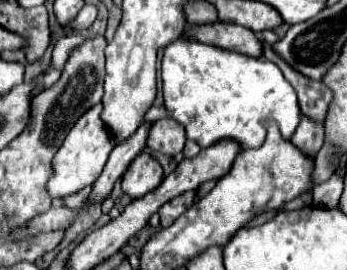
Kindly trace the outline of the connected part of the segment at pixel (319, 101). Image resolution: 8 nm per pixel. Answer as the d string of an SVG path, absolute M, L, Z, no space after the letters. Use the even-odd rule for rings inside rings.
M263 44L263 56L271 62L275 62L285 78L291 82L291 86L295 88L297 92L297 98L299 98L299 108L303 114L311 116L311 118L317 118L319 122L325 120L325 112L327 112L327 106L331 102L331 90L327 86L323 86L321 82L313 82L305 76L301 76L299 72L295 72L291 66L287 66L273 50L269 44Z

